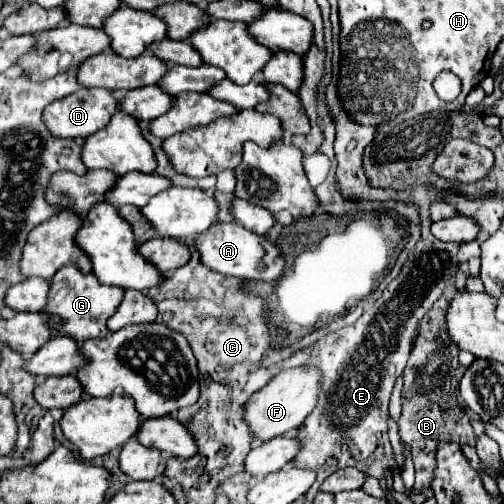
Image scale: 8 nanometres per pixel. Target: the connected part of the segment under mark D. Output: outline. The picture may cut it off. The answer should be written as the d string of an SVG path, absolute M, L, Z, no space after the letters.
M82 87L76 93L50 103L44 109L44 123L48 125L48 131L54 133L56 137L86 139L98 129L102 129L118 109L120 109L120 101L114 97L114 91L100 87Z

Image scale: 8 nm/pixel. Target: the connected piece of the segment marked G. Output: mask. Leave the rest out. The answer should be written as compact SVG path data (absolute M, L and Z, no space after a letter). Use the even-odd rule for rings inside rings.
M66 265L62 267L50 281L50 297L48 297L48 309L52 315L58 315L62 319L62 325L58 325L56 329L74 337L76 341L86 341L92 337L104 337L108 333L106 321L108 317L112 317L112 313L116 313L116 309L122 303L124 297L122 287L112 287L112 285L102 285L94 273L84 275L80 273L78 265Z

